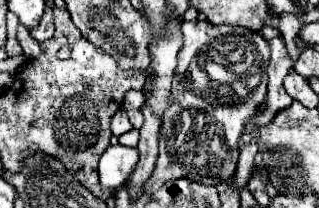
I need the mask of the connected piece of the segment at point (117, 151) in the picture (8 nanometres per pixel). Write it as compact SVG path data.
M109 146L99 160L99 180L101 186L107 190L117 190L125 178L133 172L135 164L139 160L137 148L127 148L127 146Z

